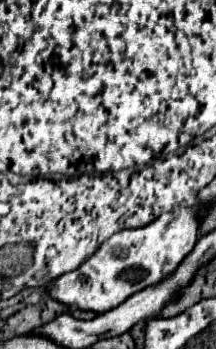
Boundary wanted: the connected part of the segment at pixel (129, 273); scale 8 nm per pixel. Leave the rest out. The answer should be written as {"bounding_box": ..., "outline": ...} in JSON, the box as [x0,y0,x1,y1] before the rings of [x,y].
{"bounding_box":[48,208,198,312],"outline":[[[176,208],[172,214],[162,214],[144,228],[122,230],[108,238],[90,258],[86,258],[76,270],[60,276],[48,288],[52,298],[68,306],[78,306],[80,310],[106,312],[112,306],[122,304],[132,294],[158,284],[168,274],[172,274],[186,254],[192,252],[198,240],[198,218],[196,210]]]}

